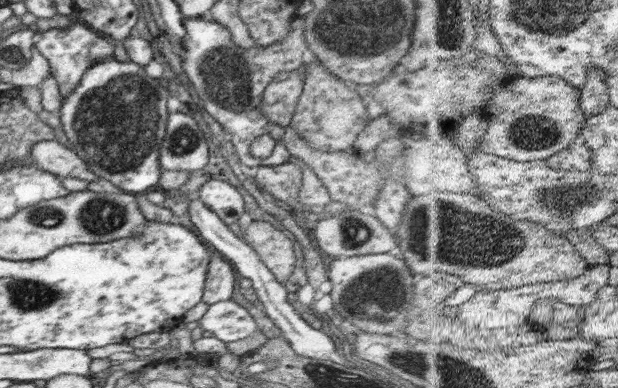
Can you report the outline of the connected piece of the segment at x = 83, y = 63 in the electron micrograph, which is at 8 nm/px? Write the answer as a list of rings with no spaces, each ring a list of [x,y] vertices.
[[[79,23],[66,29],[49,29],[49,31],[38,34],[35,47],[49,62],[51,76],[57,80],[62,97],[67,97],[71,92],[75,92],[75,86],[79,84],[79,80],[81,80],[83,73],[87,72],[87,68],[91,68],[95,62],[101,62],[103,58],[114,56],[115,48],[111,43],[107,43],[103,37],[99,37],[96,31]]]

